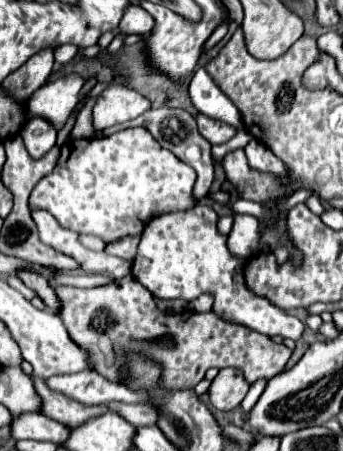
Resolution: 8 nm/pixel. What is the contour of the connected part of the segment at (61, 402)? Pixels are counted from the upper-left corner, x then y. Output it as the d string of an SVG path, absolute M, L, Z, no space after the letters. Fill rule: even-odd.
M34 378L34 384L36 384L36 390L38 394L42 396L42 414L68 426L68 428L74 428L74 426L82 426L86 420L90 418L96 418L96 416L102 416L104 412L108 412L108 408L104 404L98 404L98 406L86 406L86 404L80 404L80 402L74 402L62 394L56 394L54 390L50 390L42 378Z

